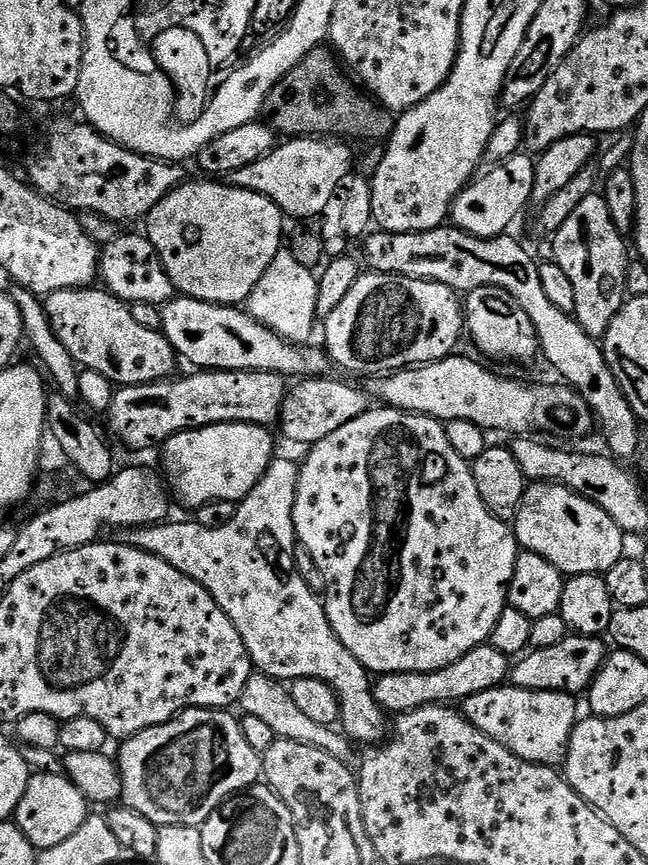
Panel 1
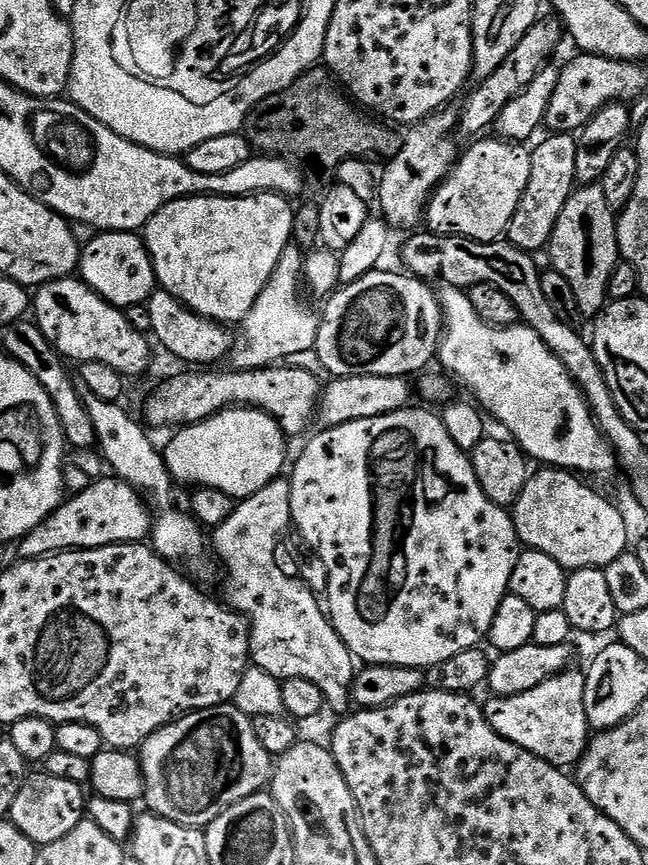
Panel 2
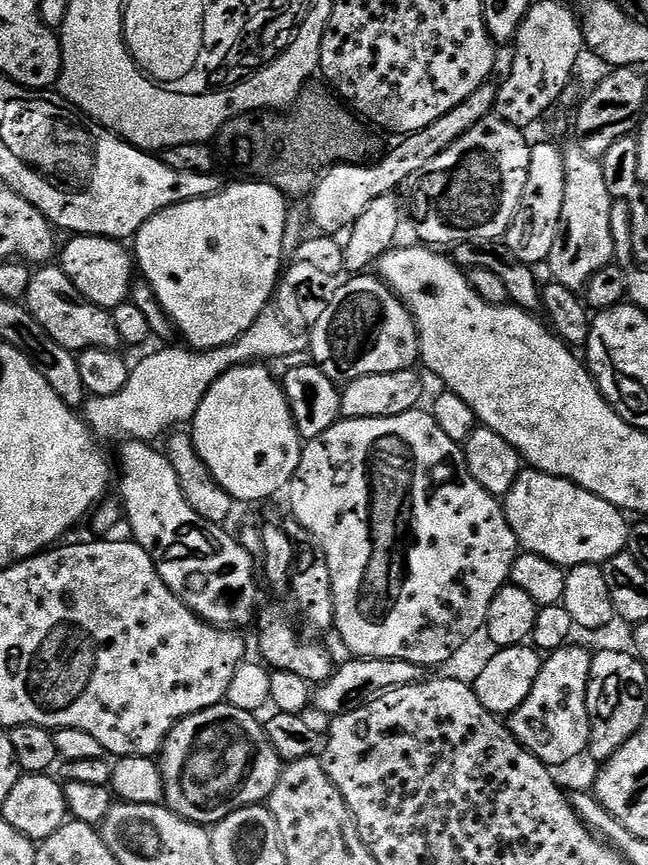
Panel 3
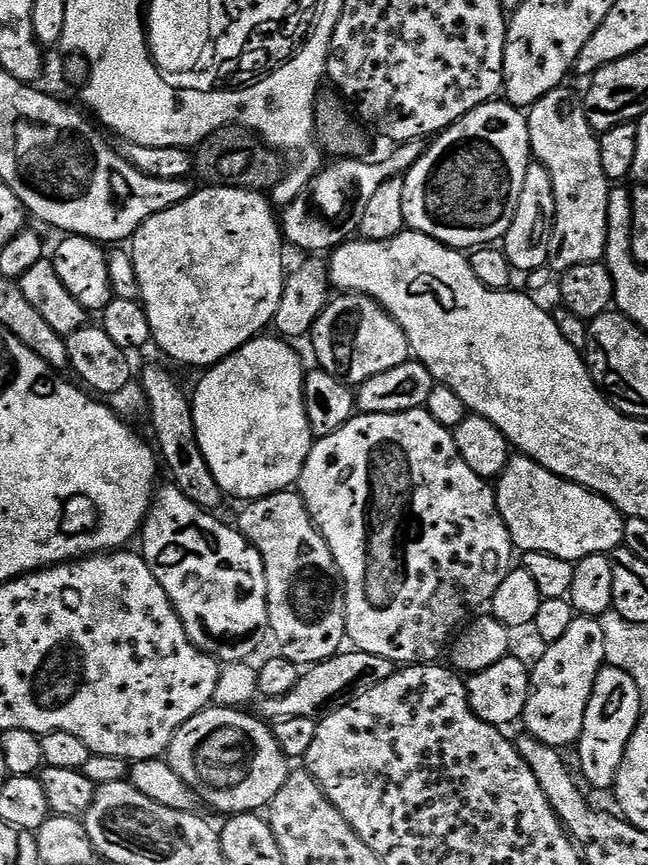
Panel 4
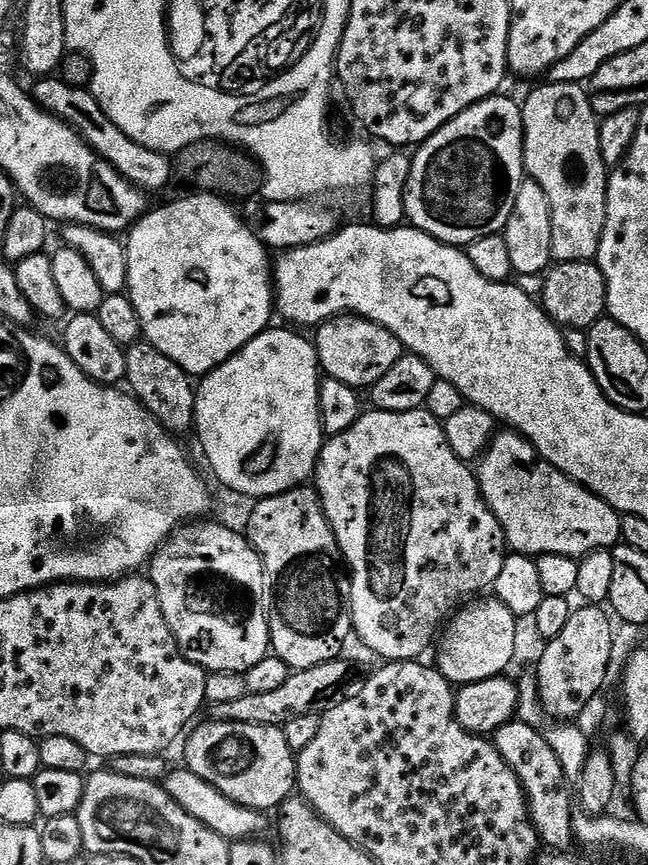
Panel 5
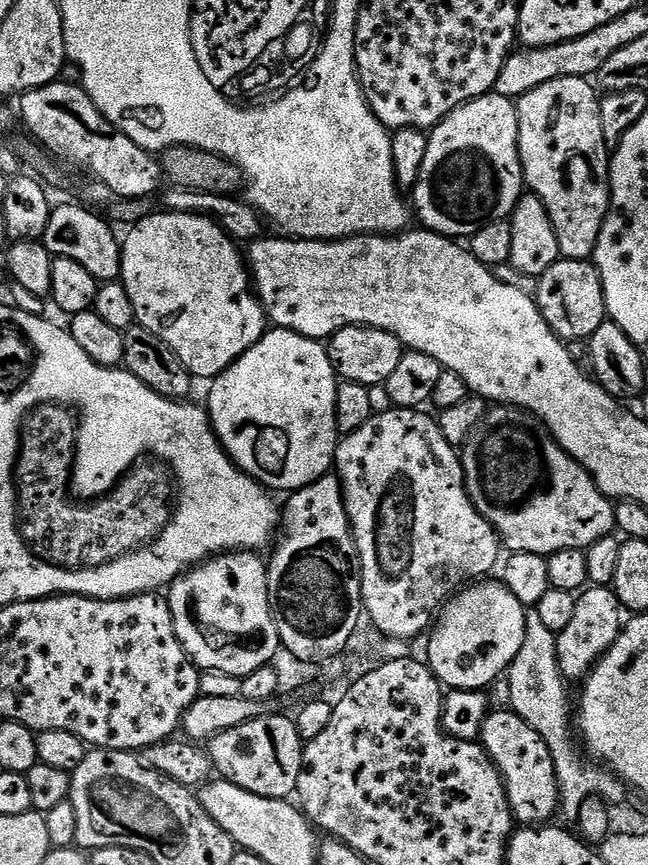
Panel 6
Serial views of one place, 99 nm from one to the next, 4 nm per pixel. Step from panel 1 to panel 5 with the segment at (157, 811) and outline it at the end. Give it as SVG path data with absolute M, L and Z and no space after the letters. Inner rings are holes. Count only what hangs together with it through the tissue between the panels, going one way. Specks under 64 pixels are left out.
M207 722L188 744L186 767L198 778L213 784L226 798L247 808L279 809L297 787L297 753L283 727L275 724L243 724L242 722Z

